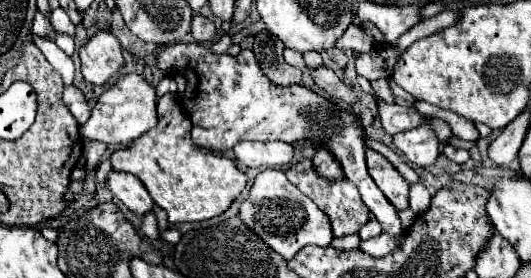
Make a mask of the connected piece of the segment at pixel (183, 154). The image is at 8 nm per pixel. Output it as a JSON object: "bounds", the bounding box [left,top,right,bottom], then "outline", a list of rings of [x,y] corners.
{"bounds":[111,92,247,222],"outline":[[[167,92],[157,102],[159,122],[127,148],[111,154],[113,170],[135,174],[157,206],[167,212],[169,222],[201,222],[223,214],[243,192],[247,176],[227,156],[197,146],[191,140],[191,118],[183,112],[175,92]]]}

